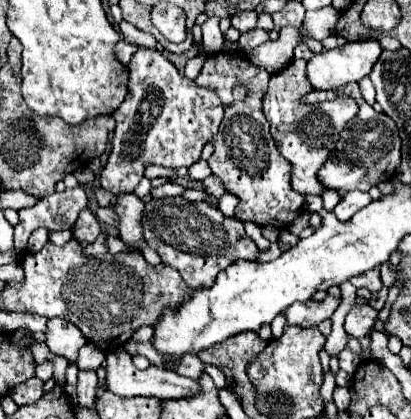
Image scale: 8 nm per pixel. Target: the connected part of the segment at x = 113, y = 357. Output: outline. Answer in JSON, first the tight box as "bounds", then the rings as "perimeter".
{"bounds":[105,348,201,400],"perimeter":[[[123,348],[111,350],[107,354],[105,370],[107,370],[107,386],[117,396],[155,396],[161,400],[177,400],[177,398],[191,398],[191,396],[199,394],[199,390],[201,390],[197,380],[185,378],[173,370],[163,370],[157,366],[149,366],[147,370],[137,370],[131,364],[131,356]]]}

